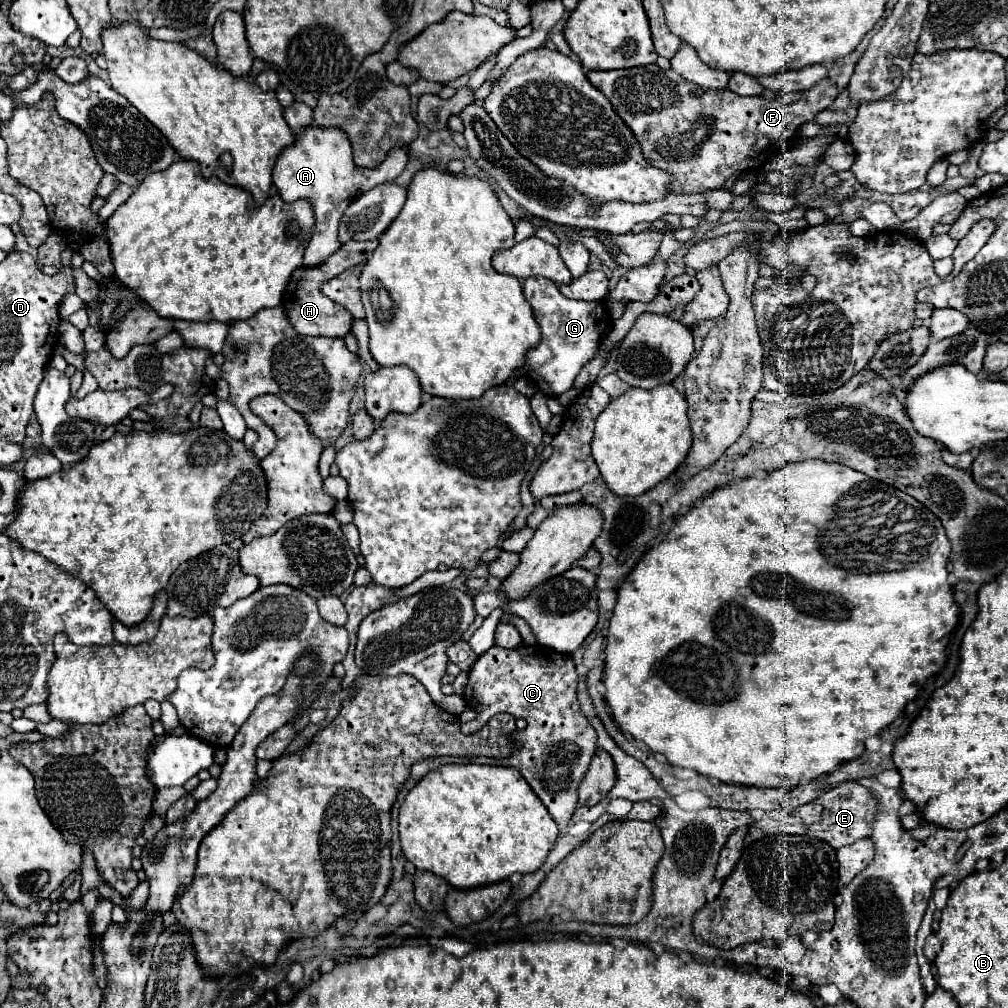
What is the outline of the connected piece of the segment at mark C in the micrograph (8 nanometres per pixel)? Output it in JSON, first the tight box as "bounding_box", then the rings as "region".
{"bounding_box":[461,645,597,825],"region":[[[493,645],[477,657],[463,689],[463,699],[467,707],[477,711],[477,717],[461,725],[462,733],[479,731],[495,713],[509,713],[527,721],[525,731],[515,731],[509,737],[519,749],[507,759],[497,759],[497,765],[515,767],[557,825],[569,823],[579,807],[577,789],[597,753],[597,735],[579,709],[575,687],[577,671],[571,655],[539,645],[521,645],[515,649]]]}

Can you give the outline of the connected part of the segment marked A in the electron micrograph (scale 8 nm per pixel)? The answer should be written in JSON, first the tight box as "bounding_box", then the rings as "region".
{"bounding_box":[273,125,407,267],"region":[[[319,125],[305,127],[303,133],[299,133],[295,141],[279,153],[277,163],[273,167],[273,183],[283,201],[293,203],[301,197],[307,197],[317,217],[313,237],[305,249],[303,265],[319,267],[321,263],[325,263],[327,257],[331,257],[341,247],[337,239],[337,225],[349,203],[355,201],[365,191],[373,189],[375,185],[393,181],[405,169],[405,165],[407,165],[407,151],[403,147],[395,147],[387,153],[387,159],[379,167],[375,169],[355,167],[351,159],[351,143],[345,131],[341,131],[339,127],[319,127]]]}

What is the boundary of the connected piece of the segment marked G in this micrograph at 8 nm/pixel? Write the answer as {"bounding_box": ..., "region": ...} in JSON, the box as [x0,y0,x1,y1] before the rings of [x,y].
{"bounding_box":[515,277,611,395],"region":[[[527,277],[523,281],[523,295],[533,309],[535,321],[539,323],[541,341],[527,351],[525,363],[523,367],[519,367],[519,371],[515,371],[515,375],[535,381],[547,395],[565,393],[573,387],[573,381],[581,367],[593,359],[599,339],[611,325],[609,313],[603,303],[587,303],[565,297],[559,287],[545,277]]]}

